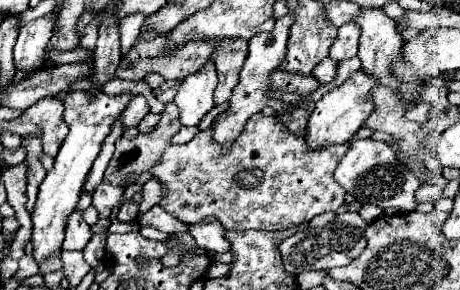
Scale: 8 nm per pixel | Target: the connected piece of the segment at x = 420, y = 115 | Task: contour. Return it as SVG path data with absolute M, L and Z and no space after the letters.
M422 102L418 104L417 106L415 106L414 108L412 108L411 110L409 110L406 113L406 117L409 120L423 124L426 122L429 109L430 109L429 104L426 102Z

